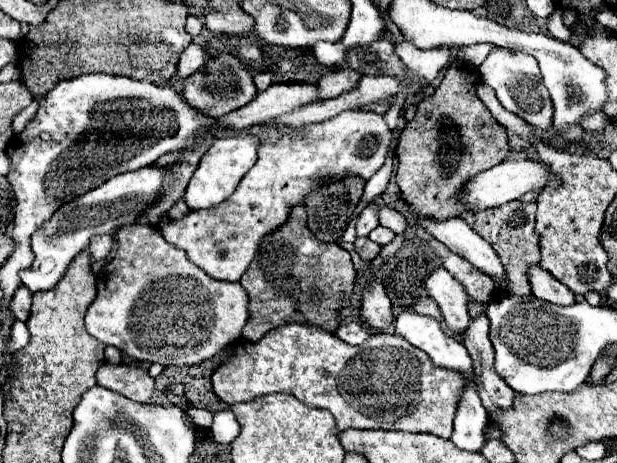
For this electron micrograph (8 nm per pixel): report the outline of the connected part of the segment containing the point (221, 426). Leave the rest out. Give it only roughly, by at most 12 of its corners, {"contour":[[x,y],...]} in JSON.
{"contour":[[232,410],[214,414],[212,434],[220,444],[230,444],[240,434]]}

